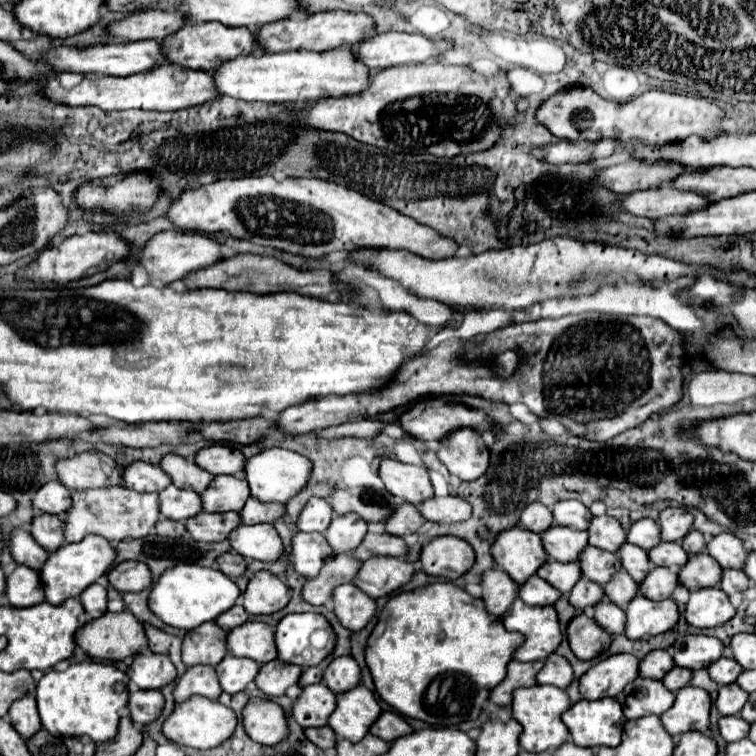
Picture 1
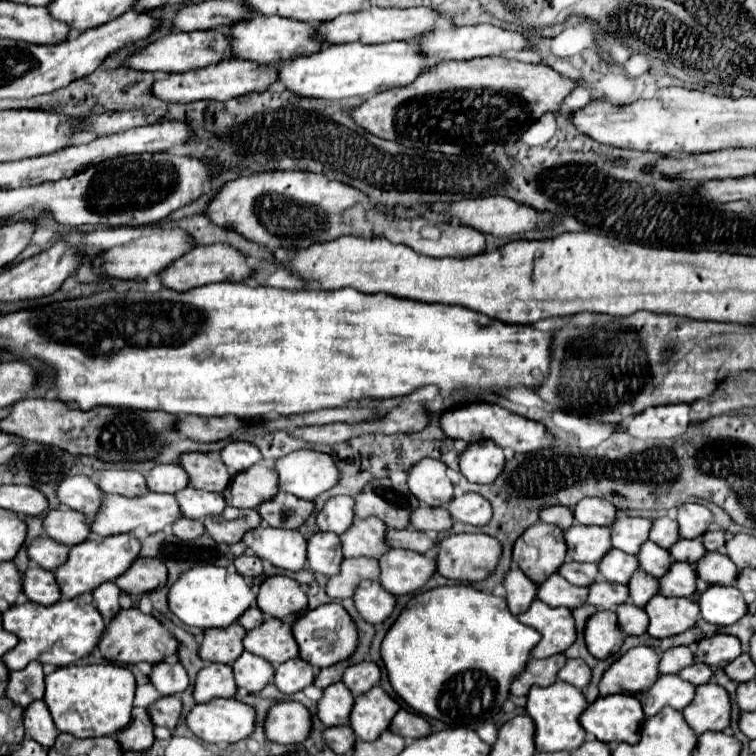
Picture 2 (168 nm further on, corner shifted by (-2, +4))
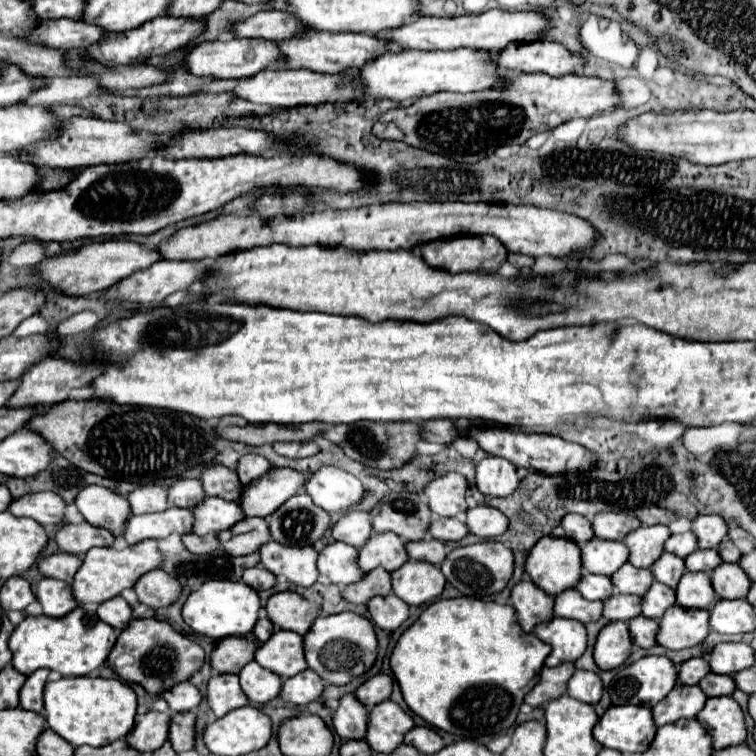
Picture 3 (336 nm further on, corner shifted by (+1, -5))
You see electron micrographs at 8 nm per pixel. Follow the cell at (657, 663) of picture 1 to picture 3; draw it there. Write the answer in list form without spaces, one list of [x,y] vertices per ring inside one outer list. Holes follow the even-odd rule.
[[[691,658],[679,666],[679,682],[681,684],[699,684],[711,672],[711,666],[705,658]]]

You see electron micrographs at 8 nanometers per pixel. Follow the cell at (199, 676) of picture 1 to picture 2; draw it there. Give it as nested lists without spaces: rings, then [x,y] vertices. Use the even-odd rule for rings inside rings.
[[[206,663],[196,675],[194,683],[194,699],[196,703],[204,703],[214,697],[234,697],[236,683],[230,665],[222,663]]]

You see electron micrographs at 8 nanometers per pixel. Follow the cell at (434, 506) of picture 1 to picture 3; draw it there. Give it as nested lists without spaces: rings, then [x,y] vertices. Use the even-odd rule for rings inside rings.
[[[479,504],[477,508],[467,510],[467,528],[471,534],[477,534],[479,538],[495,538],[501,536],[507,526],[509,526],[509,518],[497,510],[491,508],[487,504]]]

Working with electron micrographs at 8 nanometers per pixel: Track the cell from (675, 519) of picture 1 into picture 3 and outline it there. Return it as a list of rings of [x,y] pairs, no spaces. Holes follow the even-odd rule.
[[[697,516],[693,532],[699,538],[699,548],[717,548],[727,536],[727,522],[721,516]]]

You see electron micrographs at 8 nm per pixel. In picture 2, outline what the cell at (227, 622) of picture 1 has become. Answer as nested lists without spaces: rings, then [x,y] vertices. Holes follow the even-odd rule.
[[[250,605],[250,607],[240,615],[238,623],[240,623],[244,629],[254,629],[256,625],[262,623],[262,613],[260,613],[260,609],[258,609],[256,605]]]

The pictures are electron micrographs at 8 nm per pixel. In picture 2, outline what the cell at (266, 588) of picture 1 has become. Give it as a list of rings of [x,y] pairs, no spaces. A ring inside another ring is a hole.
[[[274,575],[264,579],[258,591],[258,609],[266,615],[272,615],[276,619],[282,617],[296,617],[298,613],[306,611],[306,593],[300,589],[300,585],[286,577],[286,575]]]

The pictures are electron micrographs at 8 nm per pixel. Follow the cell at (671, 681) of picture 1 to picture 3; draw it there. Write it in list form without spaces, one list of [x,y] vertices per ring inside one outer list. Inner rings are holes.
[[[709,674],[699,682],[701,690],[705,690],[707,696],[723,696],[723,694],[733,694],[737,690],[735,680],[731,676],[719,676],[719,674]]]

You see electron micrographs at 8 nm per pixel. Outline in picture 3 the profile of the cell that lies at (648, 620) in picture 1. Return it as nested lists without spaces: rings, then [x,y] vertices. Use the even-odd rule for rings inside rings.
[[[673,606],[673,610],[659,620],[657,642],[669,650],[693,648],[707,638],[709,630],[709,610]]]

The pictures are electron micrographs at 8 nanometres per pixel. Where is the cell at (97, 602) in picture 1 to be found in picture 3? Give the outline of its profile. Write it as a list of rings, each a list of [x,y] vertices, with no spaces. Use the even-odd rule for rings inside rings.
[[[121,596],[111,598],[109,602],[101,604],[99,610],[97,610],[97,614],[99,614],[99,618],[101,618],[103,622],[107,622],[109,626],[113,626],[113,628],[117,628],[117,630],[125,630],[125,628],[129,626],[131,618],[133,618],[131,606],[129,606]]]

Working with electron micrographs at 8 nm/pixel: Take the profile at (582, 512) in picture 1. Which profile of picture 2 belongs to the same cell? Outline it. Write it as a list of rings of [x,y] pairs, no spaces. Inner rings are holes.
[[[586,497],[572,509],[576,523],[580,525],[604,525],[610,527],[612,521],[616,519],[616,507],[610,501],[596,499],[596,497]]]

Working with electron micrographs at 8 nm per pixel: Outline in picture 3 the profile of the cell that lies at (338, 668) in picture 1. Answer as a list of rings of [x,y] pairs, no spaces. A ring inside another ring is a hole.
[[[377,674],[373,678],[369,678],[365,684],[361,684],[357,690],[355,690],[355,696],[357,700],[367,706],[367,708],[373,708],[377,706],[379,702],[387,700],[391,696],[391,690],[393,690],[393,680],[391,676],[387,674]]]

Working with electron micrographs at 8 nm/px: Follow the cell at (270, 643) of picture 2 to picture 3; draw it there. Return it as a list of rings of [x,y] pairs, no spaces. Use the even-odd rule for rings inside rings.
[[[275,630],[269,642],[257,648],[255,660],[263,668],[279,674],[281,678],[291,678],[307,668],[303,652],[303,636],[297,632]]]

